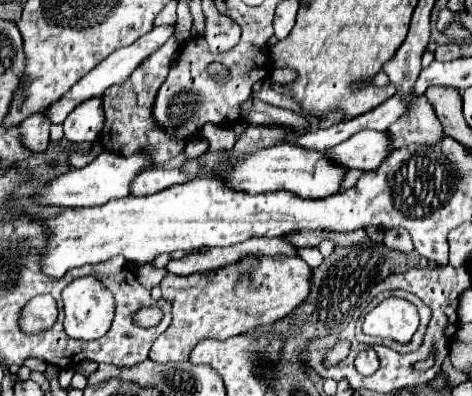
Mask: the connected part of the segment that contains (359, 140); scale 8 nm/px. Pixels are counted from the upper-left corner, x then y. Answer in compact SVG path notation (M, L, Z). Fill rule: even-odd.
M365 129L331 149L331 159L347 169L377 169L391 153L391 135L387 131Z

